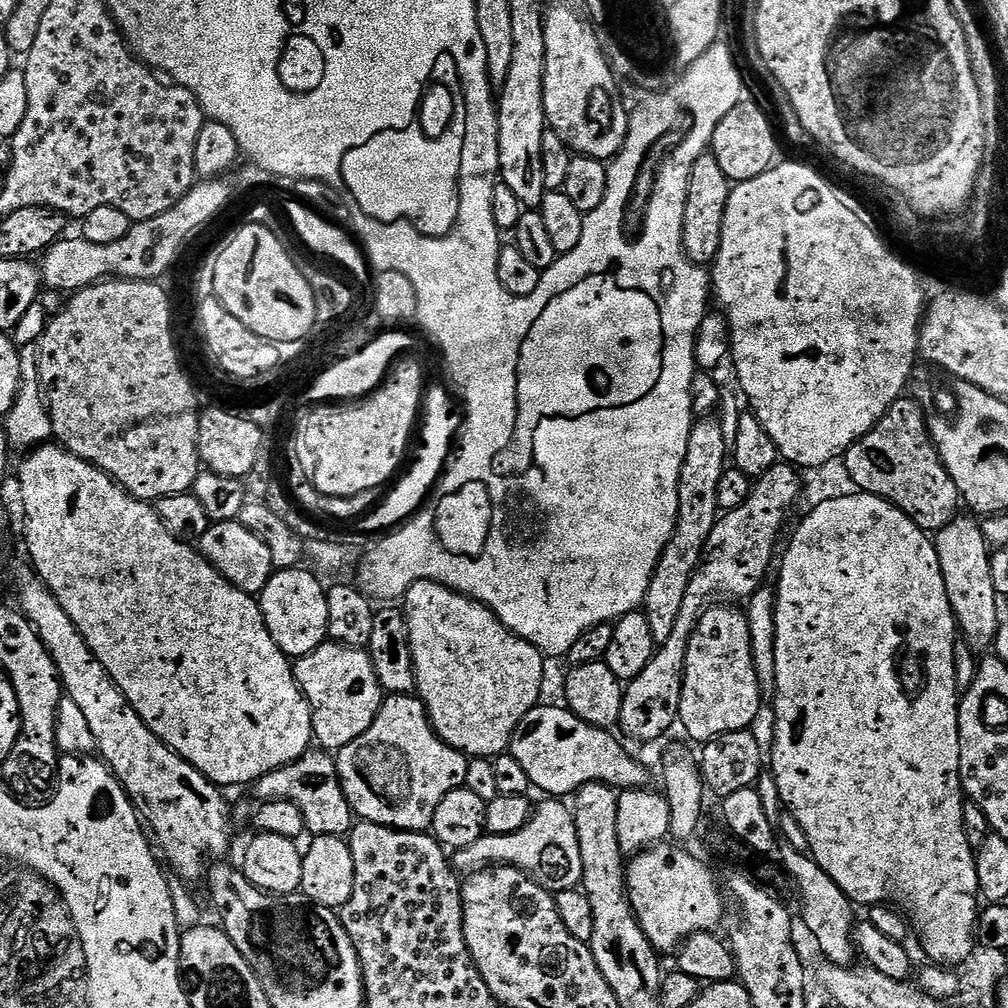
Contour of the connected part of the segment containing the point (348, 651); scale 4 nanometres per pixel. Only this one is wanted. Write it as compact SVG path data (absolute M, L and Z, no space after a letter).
M325 642L310 654L299 657L294 671L312 711L312 735L319 747L339 750L370 730L386 693L372 665L371 655L365 649Z

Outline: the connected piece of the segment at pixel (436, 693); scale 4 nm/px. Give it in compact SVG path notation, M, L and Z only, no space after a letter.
M420 580L410 586L402 597L402 611L408 618L418 696L428 709L433 730L451 748L457 748L469 758L495 758L507 753L514 730L524 715L541 703L546 663L544 653L521 636L515 636L492 609L437 580Z

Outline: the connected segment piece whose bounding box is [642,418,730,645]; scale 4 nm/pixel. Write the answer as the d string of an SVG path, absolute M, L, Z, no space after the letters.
M700 418L693 423L692 433L688 435L688 452L684 455L680 471L678 490L678 514L676 529L670 542L664 547L656 572L644 595L643 611L650 622L657 645L666 642L678 622L678 610L682 610L682 598L690 586L692 576L700 567L708 547L708 539L714 530L720 507L718 506L718 482L722 482L724 469L730 464L730 440L724 437L724 428L716 418Z

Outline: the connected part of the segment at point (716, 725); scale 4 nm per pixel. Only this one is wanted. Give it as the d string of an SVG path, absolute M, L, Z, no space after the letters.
M713 606L701 616L692 631L692 637L686 650L686 666L684 667L684 685L682 686L682 702L680 703L679 727L688 731L687 739L707 742L715 736L727 732L742 732L753 727L756 715L760 712L760 683L752 657L750 642L750 626L747 615L736 606Z

